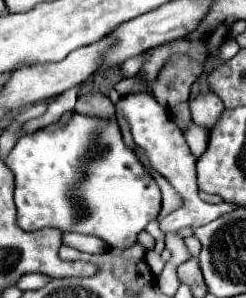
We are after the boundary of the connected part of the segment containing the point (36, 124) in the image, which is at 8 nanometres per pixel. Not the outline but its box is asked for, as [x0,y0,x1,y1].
[24,84,81,133]

